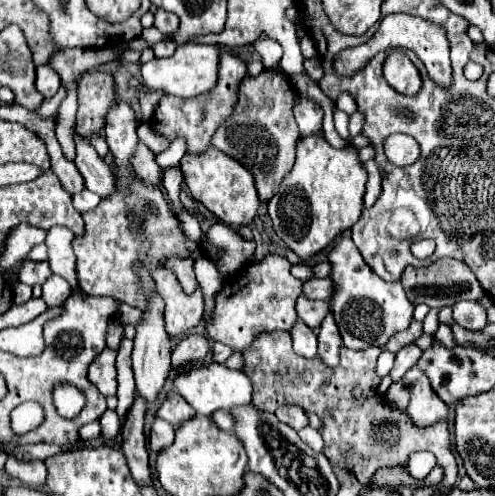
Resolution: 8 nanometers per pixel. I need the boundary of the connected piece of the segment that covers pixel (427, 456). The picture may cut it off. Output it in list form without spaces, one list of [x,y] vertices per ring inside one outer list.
[[[429,451],[414,452],[409,458],[409,472],[417,480],[424,479],[435,466],[436,458]]]

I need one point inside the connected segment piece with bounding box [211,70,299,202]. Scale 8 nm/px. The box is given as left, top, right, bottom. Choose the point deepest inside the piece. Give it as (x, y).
(261, 132)

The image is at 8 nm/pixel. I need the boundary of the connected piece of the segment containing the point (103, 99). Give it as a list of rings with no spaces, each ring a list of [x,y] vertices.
[[[91,72],[79,82],[79,112],[77,130],[83,137],[90,136],[95,130],[105,126],[105,114],[115,98],[115,82],[111,74]]]

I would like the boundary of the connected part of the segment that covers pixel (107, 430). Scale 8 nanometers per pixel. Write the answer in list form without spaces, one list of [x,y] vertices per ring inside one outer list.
[[[107,410],[107,412],[99,418],[99,422],[101,422],[101,428],[103,428],[101,432],[103,432],[105,438],[107,438],[105,446],[109,446],[109,448],[117,448],[115,436],[117,436],[117,430],[119,430],[119,418],[117,418],[115,410]]]

